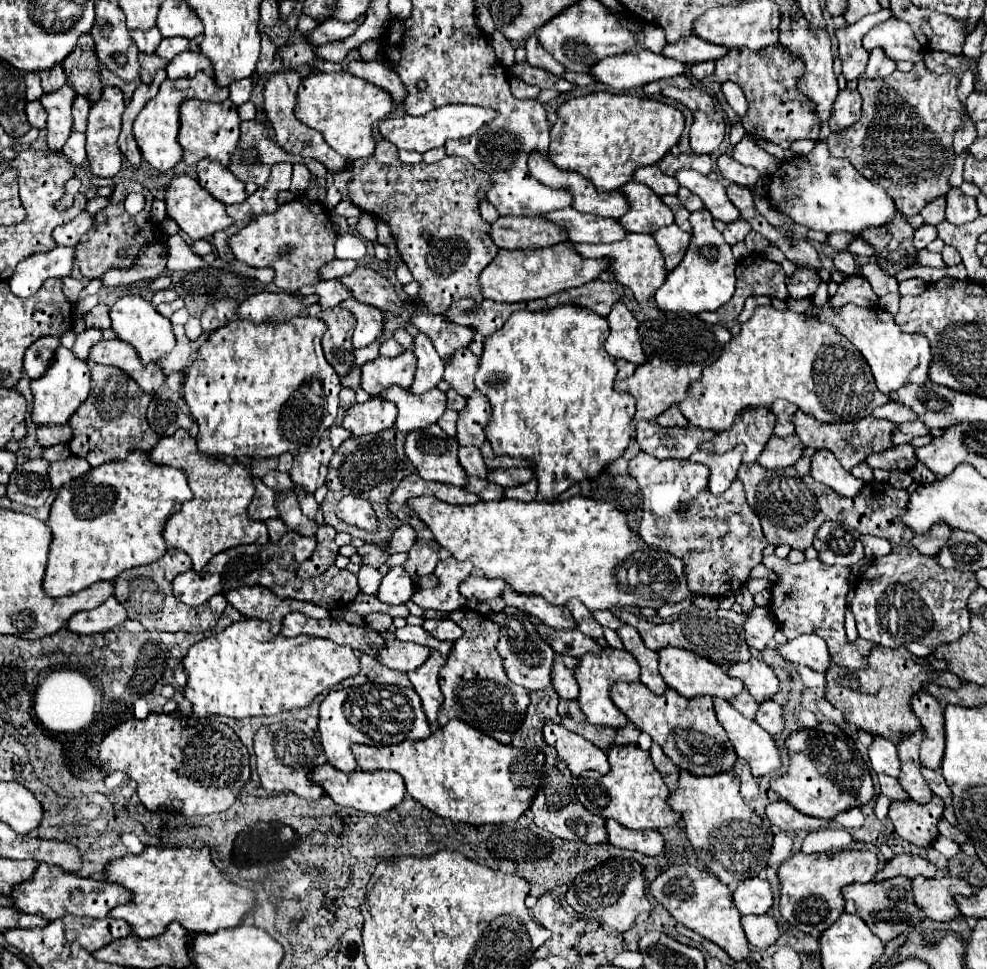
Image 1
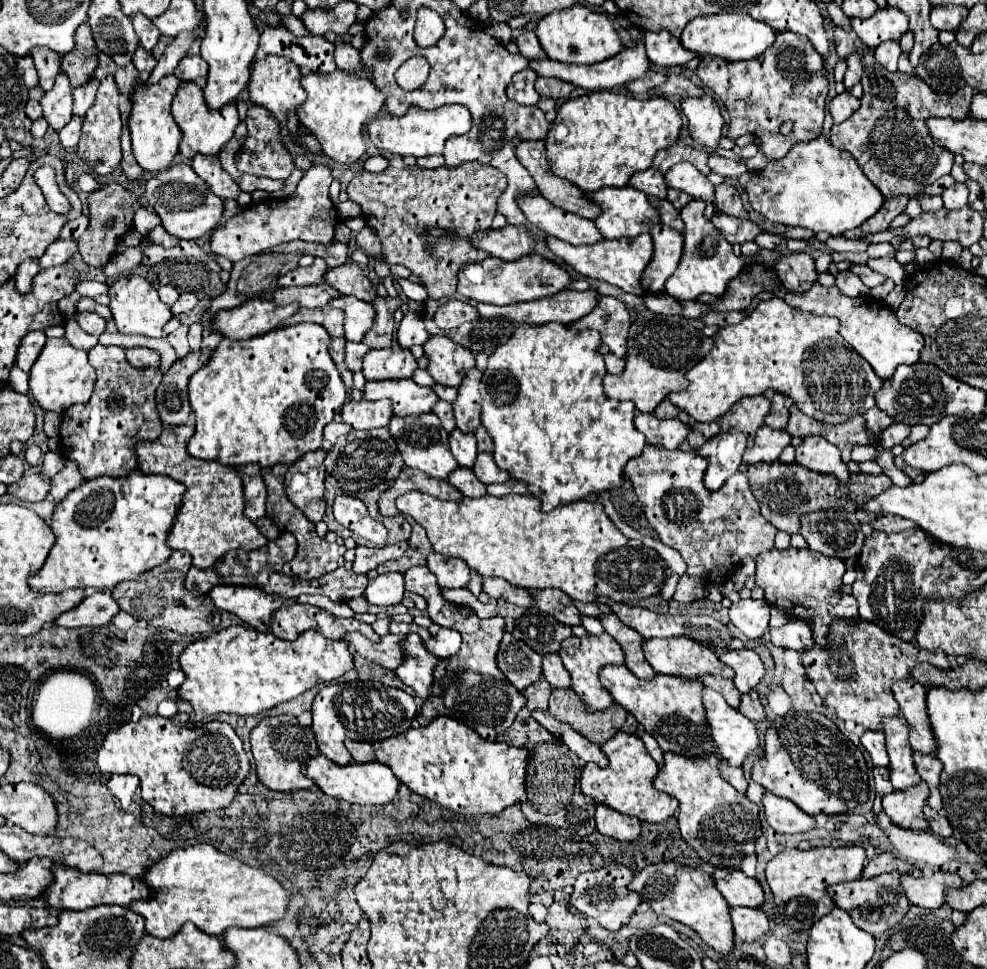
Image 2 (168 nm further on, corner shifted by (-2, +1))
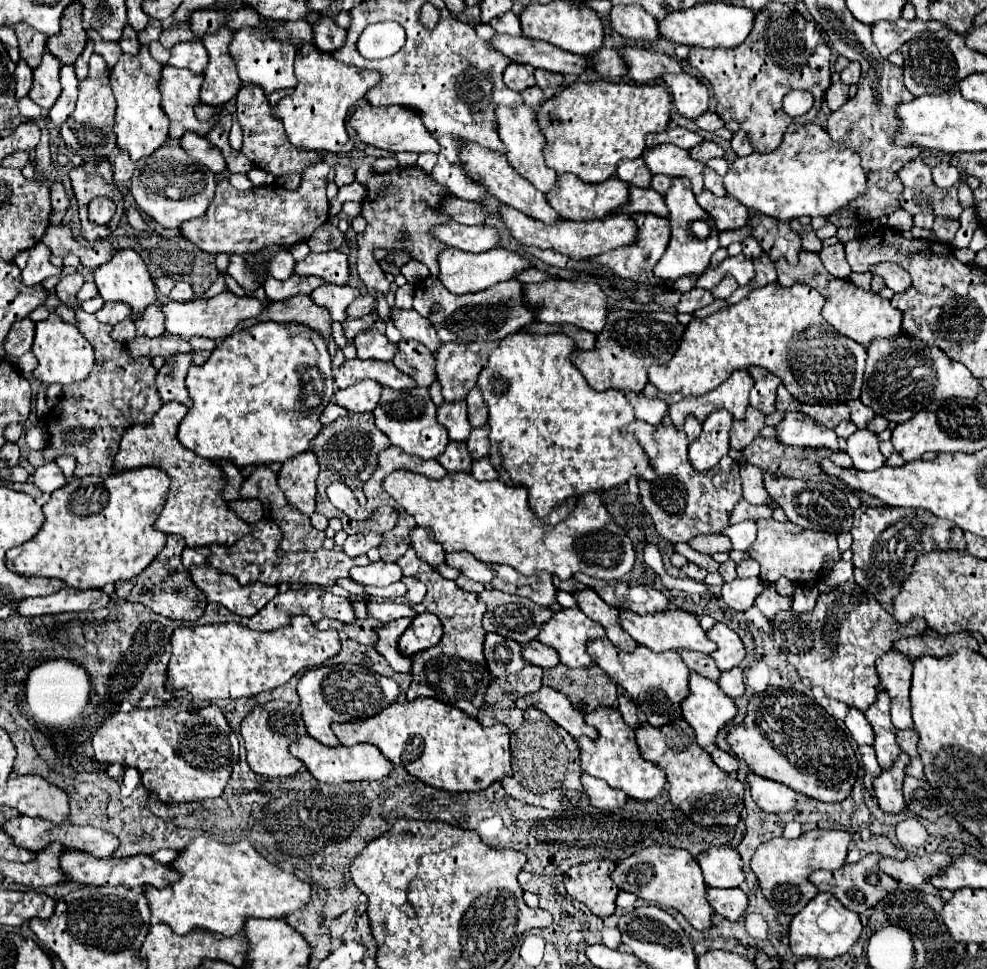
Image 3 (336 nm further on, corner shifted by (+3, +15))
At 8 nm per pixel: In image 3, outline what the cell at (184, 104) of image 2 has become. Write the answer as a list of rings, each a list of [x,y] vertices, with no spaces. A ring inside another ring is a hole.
[[[164,66],[160,72],[160,94],[162,110],[170,120],[168,136],[178,140],[186,130],[204,136],[212,122],[200,122],[194,116],[194,106],[200,102],[200,90],[203,76],[190,70],[178,70],[174,66]]]

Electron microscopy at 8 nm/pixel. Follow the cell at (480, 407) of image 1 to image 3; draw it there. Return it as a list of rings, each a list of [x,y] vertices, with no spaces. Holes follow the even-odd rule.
[[[446,342],[438,348],[436,360],[436,378],[442,386],[442,396],[448,402],[464,400],[466,394],[474,388],[478,372],[482,370],[480,356],[468,350],[468,346],[458,342]]]

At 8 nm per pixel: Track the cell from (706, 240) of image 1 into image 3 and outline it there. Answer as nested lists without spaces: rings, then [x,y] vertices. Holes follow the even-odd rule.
[[[684,176],[672,178],[672,186],[666,192],[664,202],[670,212],[668,220],[670,220],[672,236],[670,236],[670,244],[664,256],[654,266],[654,276],[662,280],[678,280],[680,276],[686,276],[686,274],[702,274],[708,268],[712,254],[720,248],[718,230],[714,228],[714,220],[710,220],[710,214],[698,206],[692,194],[692,184]]]

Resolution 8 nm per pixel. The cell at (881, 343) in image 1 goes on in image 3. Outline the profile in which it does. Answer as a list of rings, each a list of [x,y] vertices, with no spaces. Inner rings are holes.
[[[802,250],[802,256],[798,256],[798,264],[790,266],[786,260],[776,260],[776,272],[778,272],[778,284],[780,286],[792,286],[796,282],[808,284],[816,288],[824,296],[824,308],[822,316],[828,324],[832,324],[840,334],[860,342],[862,346],[868,346],[874,338],[894,338],[900,334],[900,322],[902,322],[902,312],[890,304],[890,300],[856,288],[850,280],[842,280],[832,276],[820,262],[818,254]]]

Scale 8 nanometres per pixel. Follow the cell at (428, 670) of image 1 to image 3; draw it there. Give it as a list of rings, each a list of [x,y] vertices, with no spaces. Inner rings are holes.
[[[398,618],[392,622],[386,622],[380,630],[376,628],[378,642],[374,648],[378,654],[386,658],[386,662],[394,668],[394,672],[410,672],[410,658],[404,658],[398,650],[398,638],[404,634],[404,630],[412,624],[412,618]]]

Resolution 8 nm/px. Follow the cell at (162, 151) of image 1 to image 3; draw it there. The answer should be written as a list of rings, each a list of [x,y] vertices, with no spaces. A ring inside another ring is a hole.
[[[142,46],[134,56],[122,54],[116,66],[110,70],[110,86],[118,102],[116,126],[114,126],[116,142],[118,148],[128,152],[134,162],[144,156],[150,156],[168,138],[168,120],[164,110],[160,108],[160,90],[158,90],[160,70],[162,64],[150,56],[148,46]]]

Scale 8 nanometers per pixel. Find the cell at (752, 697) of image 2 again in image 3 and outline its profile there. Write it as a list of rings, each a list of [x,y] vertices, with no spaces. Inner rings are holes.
[[[732,668],[728,672],[722,672],[718,678],[718,686],[722,688],[722,692],[730,698],[740,698],[744,694],[744,676],[740,668]]]

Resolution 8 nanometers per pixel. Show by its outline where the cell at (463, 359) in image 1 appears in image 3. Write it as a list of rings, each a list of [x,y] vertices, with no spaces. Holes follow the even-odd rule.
[[[396,306],[390,308],[390,314],[392,314],[392,322],[400,330],[402,338],[422,342],[432,354],[440,348],[442,342],[436,334],[434,326],[430,324],[430,320],[426,320],[424,316],[418,316],[418,312],[414,312],[414,310],[402,310]]]

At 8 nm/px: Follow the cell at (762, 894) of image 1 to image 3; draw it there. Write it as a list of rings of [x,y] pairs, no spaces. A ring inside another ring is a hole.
[[[710,846],[698,854],[704,880],[714,888],[736,888],[744,882],[740,868],[740,854],[730,846]]]

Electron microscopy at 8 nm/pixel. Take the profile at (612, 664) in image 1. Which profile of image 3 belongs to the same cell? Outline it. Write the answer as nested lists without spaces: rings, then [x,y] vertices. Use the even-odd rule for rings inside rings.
[[[564,608],[554,612],[554,616],[542,624],[538,640],[554,648],[560,656],[560,662],[568,668],[592,666],[592,658],[586,652],[590,638],[606,636],[602,624],[590,620],[578,608]]]

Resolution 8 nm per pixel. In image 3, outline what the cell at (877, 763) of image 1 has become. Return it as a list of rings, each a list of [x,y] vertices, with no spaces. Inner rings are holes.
[[[850,708],[844,718],[844,724],[858,744],[874,744],[874,732],[872,732],[866,716],[860,710]]]

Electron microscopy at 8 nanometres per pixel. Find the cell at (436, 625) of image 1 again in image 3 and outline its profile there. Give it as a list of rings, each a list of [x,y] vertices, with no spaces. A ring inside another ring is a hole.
[[[430,612],[418,614],[408,630],[398,640],[398,650],[402,650],[402,656],[412,656],[418,650],[428,650],[434,644],[438,644],[442,636],[442,624],[438,618]]]

